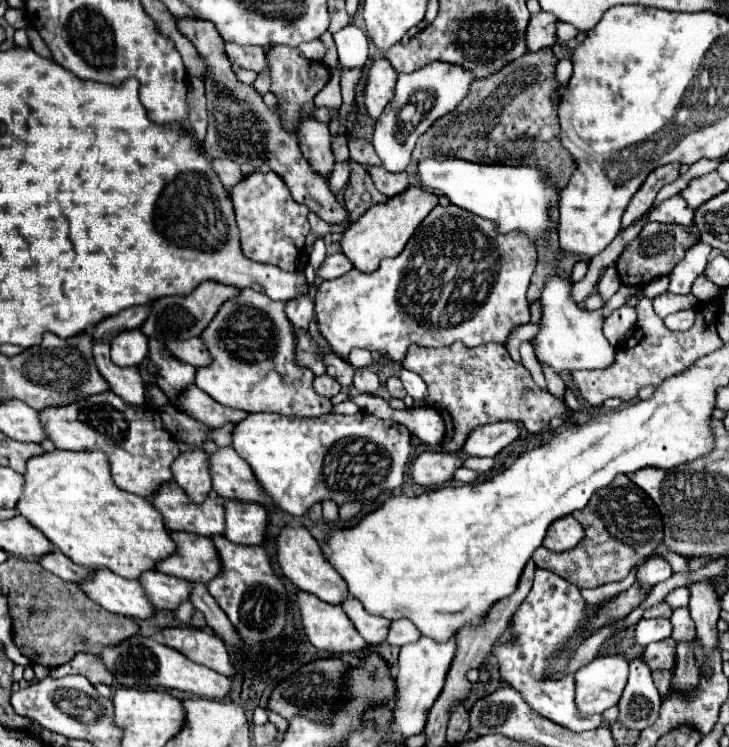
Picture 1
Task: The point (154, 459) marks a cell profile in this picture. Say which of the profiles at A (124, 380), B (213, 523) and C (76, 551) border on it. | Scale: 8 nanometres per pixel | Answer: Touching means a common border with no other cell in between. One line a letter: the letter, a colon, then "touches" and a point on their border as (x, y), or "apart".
A: touches (124, 400)
B: touches (157, 486)
C: touches (109, 469)

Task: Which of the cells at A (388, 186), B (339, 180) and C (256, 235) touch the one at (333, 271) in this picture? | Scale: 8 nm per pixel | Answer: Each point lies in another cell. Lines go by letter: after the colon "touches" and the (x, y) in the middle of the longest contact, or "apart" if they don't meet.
A: apart
B: apart
C: apart

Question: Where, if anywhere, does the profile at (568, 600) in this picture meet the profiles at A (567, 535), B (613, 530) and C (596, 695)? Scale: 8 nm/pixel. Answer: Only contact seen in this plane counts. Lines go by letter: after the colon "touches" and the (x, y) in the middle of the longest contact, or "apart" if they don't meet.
A: apart
B: touches (560, 576)
C: touches (575, 703)

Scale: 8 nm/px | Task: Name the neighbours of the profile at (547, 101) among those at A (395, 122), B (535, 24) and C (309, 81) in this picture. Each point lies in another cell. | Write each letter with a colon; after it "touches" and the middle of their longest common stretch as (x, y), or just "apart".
A: touches (431, 125)
B: touches (539, 49)
C: apart

